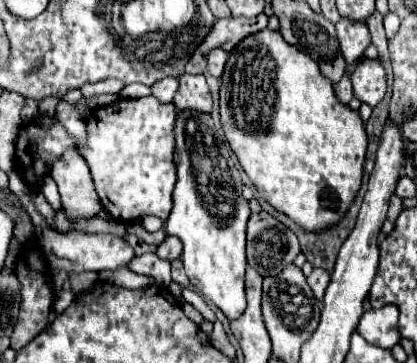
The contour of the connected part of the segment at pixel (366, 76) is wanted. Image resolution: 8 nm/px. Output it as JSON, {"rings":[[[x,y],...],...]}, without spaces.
{"rings":[[[379,60],[359,62],[351,76],[351,82],[353,82],[355,98],[369,104],[371,108],[375,108],[385,96],[387,76],[385,76],[385,68]]]}

